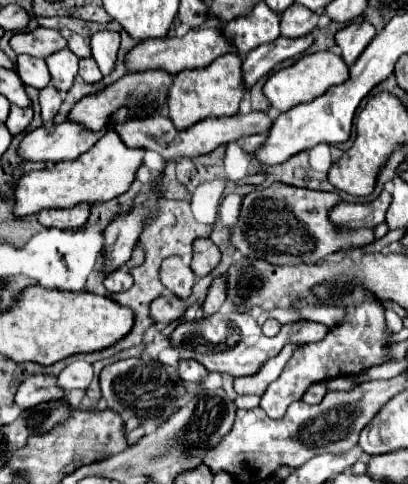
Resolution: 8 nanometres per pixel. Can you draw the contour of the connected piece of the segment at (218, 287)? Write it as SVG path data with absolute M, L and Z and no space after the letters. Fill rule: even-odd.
M218 275L210 289L208 289L208 295L206 295L206 301L204 301L204 307L202 307L202 315L208 317L212 313L216 313L220 309L220 305L224 303L226 299L226 293L228 293L228 281L226 281L226 275Z

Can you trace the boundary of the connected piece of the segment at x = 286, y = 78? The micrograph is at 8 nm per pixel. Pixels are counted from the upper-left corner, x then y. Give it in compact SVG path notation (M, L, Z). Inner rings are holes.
M316 51L312 55L300 57L294 65L272 73L268 77L268 81L264 83L262 91L264 91L264 97L270 101L270 105L276 107L280 113L284 113L298 103L304 103L304 101L310 101L310 99L322 95L328 87L344 83L346 79L348 79L348 67L340 55L336 55L332 51Z

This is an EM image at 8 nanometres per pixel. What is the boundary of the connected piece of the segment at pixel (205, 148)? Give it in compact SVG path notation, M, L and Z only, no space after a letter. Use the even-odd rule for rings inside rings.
M250 111L250 113L236 113L232 117L216 117L216 119L202 119L200 123L194 123L192 127L178 131L172 121L168 117L162 117L158 113L154 113L152 117L144 117L144 119L130 119L124 125L118 125L116 131L120 133L122 141L128 147L144 147L144 149L152 149L156 153L160 153L166 161L170 159L182 159L182 157L198 157L204 155L212 149L216 149L222 143L230 143L230 141L238 141L240 137L246 135L256 135L256 133L268 133L272 127L272 119L264 113L264 111Z

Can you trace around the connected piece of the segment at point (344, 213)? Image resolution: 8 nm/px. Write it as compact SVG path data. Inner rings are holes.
M382 189L382 193L370 201L370 203L346 203L340 201L336 207L332 207L330 221L340 229L372 229L380 223L384 223L386 209L390 205L390 193Z

